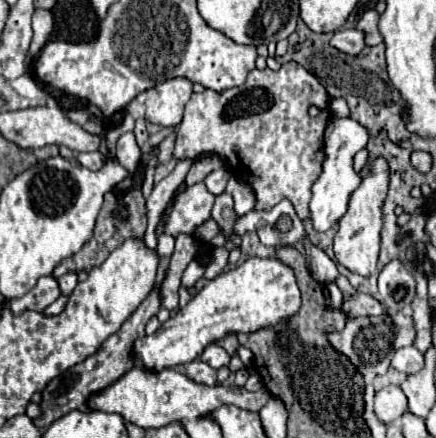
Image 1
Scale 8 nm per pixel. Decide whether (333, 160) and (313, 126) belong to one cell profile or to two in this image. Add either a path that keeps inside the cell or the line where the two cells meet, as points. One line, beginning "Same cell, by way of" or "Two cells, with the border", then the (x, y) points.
Two cells, with the border (310, 218), (311, 188), (321, 173), (324, 162), (324, 135), (330, 124), (330, 119), (333, 117)

